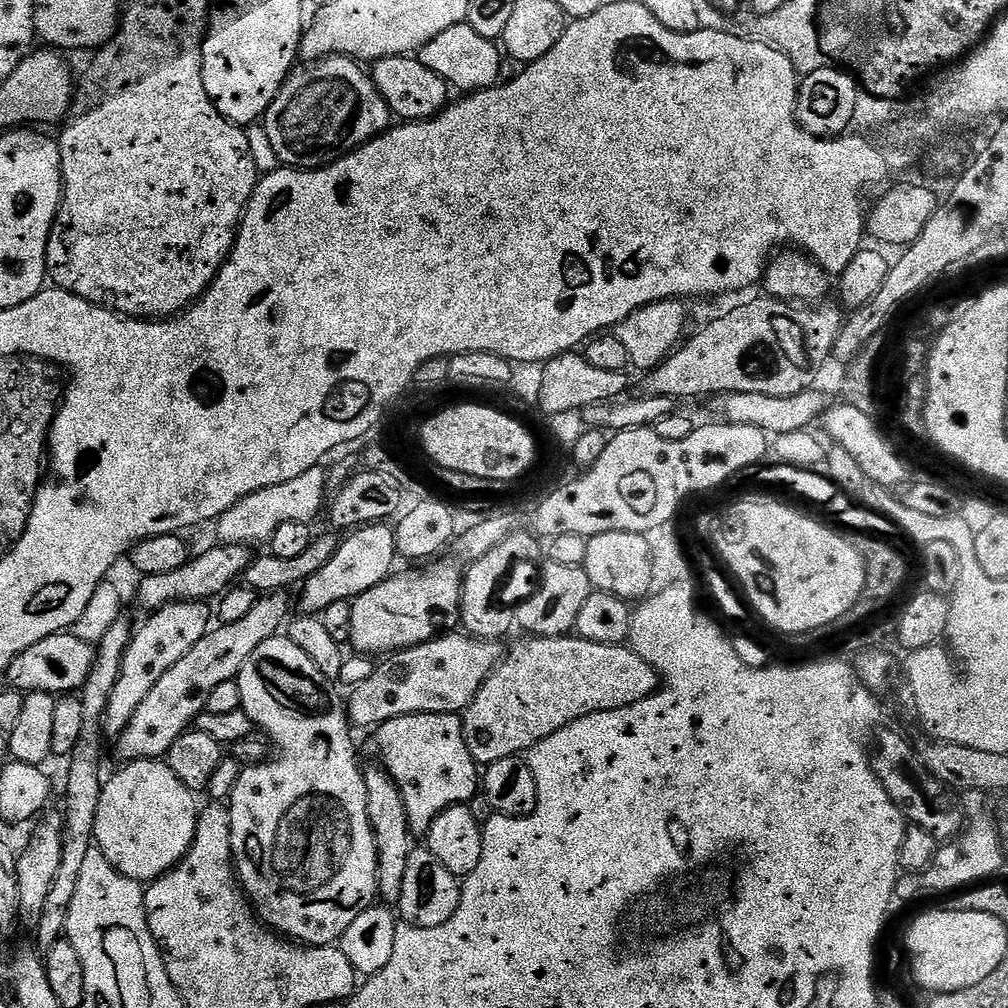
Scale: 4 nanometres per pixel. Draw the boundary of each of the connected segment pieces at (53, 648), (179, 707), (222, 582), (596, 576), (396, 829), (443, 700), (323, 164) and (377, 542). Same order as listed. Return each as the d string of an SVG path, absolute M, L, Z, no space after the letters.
M71 631L55 632L50 638L42 638L42 642L34 642L30 650L22 650L14 662L10 662L10 670L6 677L13 689L25 694L30 692L50 692L53 694L72 694L83 689L90 670L96 664L96 650L93 645L82 642Z
M270 592L257 599L254 610L246 614L238 622L220 624L213 627L179 662L174 662L158 682L154 682L154 690L146 694L142 706L134 710L134 718L115 737L116 752L121 761L158 760L167 757L170 746L178 742L183 732L195 725L196 719L206 711L211 692L222 682L230 682L239 677L242 666L262 646L262 642L272 639L285 627L289 619L288 600L284 592Z
M217 543L215 547L206 549L201 556L193 555L188 563L178 570L170 570L170 574L143 577L139 581L141 584L136 592L136 600L145 608L145 613L157 612L159 608L165 608L167 604L175 604L177 600L212 602L223 596L230 586L235 585L254 559L253 549L249 545L224 543Z
M638 532L598 534L588 537L586 558L582 567L586 570L595 591L614 594L629 602L640 602L651 590L654 555L650 552L650 545L644 534Z
M382 766L364 768L366 782L366 812L370 814L370 822L376 839L378 854L378 896L385 905L396 906L400 903L402 882L406 878L406 862L414 847L414 833L408 826L406 802L400 793L400 787L394 778Z
M452 630L425 644L399 649L353 690L352 697L347 697L348 719L357 729L372 730L399 716L463 713L484 685L484 679L500 663L500 646L495 640L478 640Z
M324 56L297 67L289 76L288 81L280 87L280 93L268 107L268 113L262 118L264 132L268 135L268 144L274 155L280 159L281 165L301 170L327 168L335 160L341 160L350 152L355 152L363 144L381 136L393 127L394 117L388 108L388 103L376 89L376 83L371 75L364 72L357 61L348 56Z
M387 523L369 524L355 529L341 539L340 548L334 558L330 558L330 562L326 562L326 566L322 566L318 574L304 581L299 589L299 611L304 614L319 614L334 602L355 600L357 596L366 594L366 590L378 586L393 575L392 563L397 563L397 560L396 533Z

